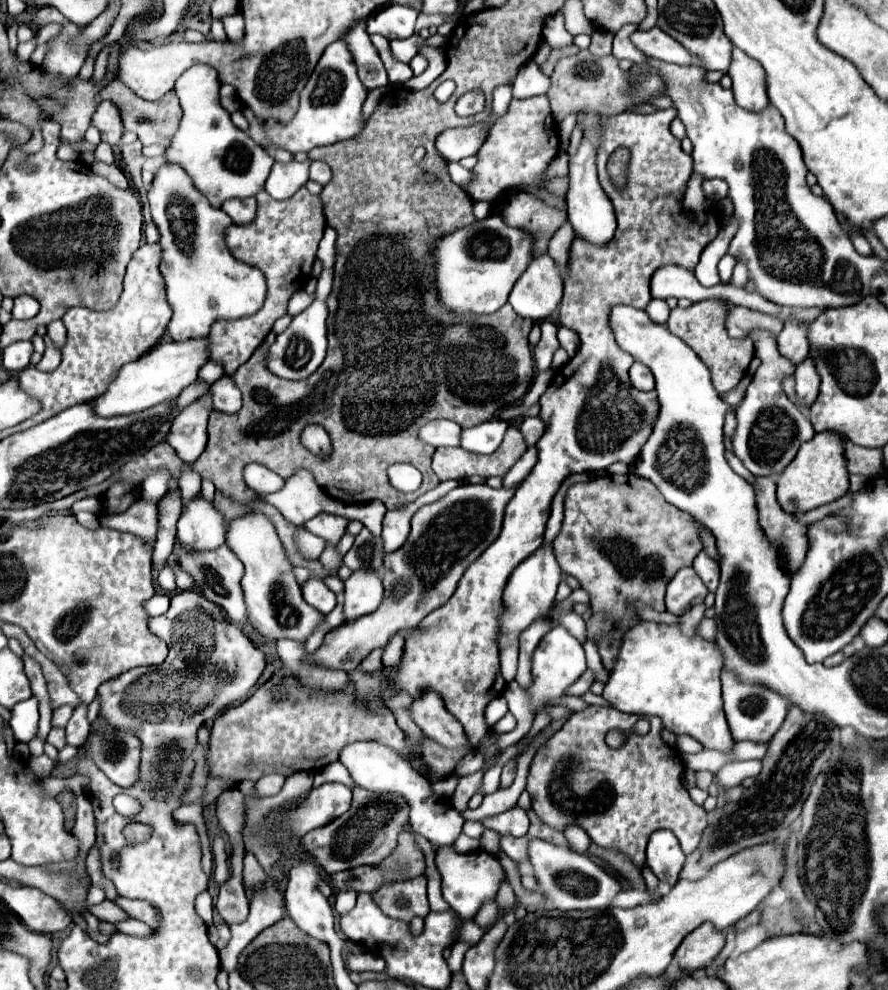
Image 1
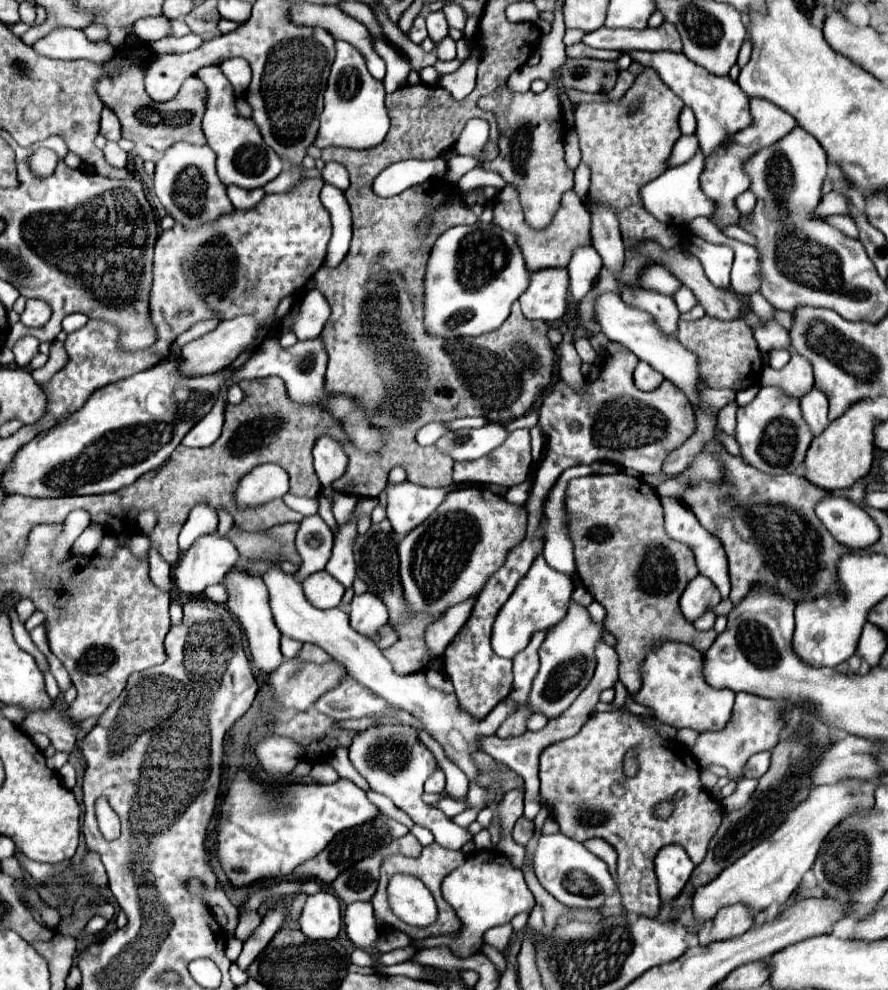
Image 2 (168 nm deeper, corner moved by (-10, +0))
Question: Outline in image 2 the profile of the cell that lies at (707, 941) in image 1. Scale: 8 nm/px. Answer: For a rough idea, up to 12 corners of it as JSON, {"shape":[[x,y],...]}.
{"shape":[[726,906],[698,930],[698,944],[738,938],[752,928],[744,906]]}

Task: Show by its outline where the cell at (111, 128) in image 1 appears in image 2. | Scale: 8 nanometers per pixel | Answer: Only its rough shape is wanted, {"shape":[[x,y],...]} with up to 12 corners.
{"shape":[[110,108],[102,110],[100,134],[118,142],[120,120]]}

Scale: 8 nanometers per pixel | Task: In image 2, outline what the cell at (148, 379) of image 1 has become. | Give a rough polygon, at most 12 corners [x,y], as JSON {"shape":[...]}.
{"shape":[[252,316],[224,320],[180,350],[180,374],[224,370],[258,338]]}

